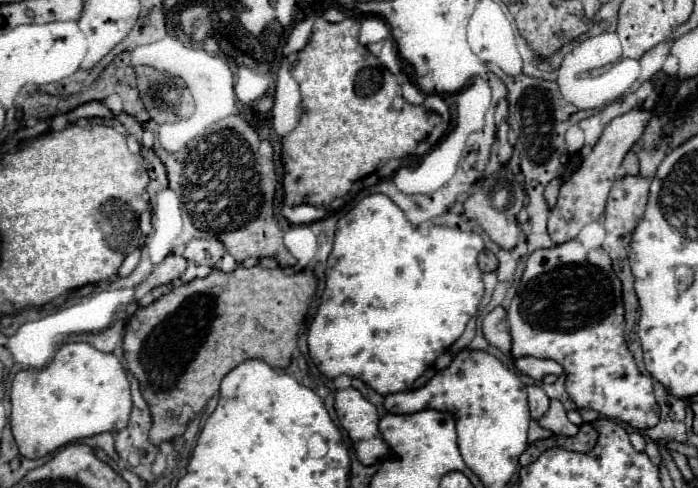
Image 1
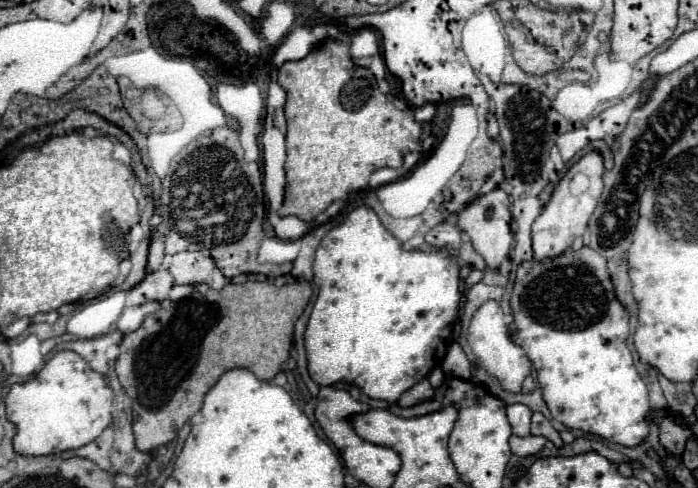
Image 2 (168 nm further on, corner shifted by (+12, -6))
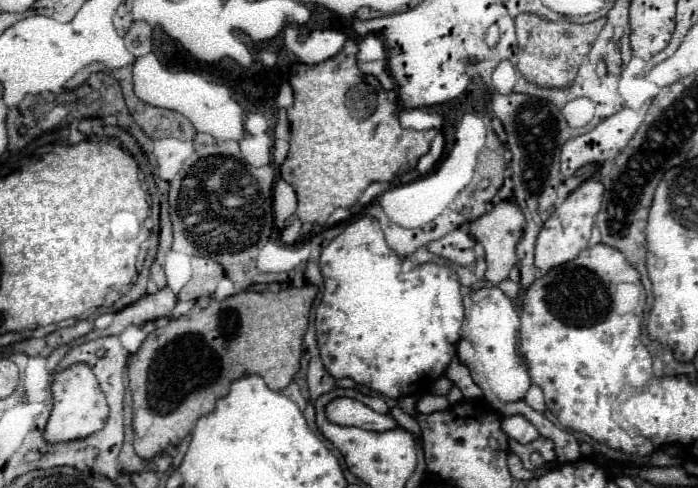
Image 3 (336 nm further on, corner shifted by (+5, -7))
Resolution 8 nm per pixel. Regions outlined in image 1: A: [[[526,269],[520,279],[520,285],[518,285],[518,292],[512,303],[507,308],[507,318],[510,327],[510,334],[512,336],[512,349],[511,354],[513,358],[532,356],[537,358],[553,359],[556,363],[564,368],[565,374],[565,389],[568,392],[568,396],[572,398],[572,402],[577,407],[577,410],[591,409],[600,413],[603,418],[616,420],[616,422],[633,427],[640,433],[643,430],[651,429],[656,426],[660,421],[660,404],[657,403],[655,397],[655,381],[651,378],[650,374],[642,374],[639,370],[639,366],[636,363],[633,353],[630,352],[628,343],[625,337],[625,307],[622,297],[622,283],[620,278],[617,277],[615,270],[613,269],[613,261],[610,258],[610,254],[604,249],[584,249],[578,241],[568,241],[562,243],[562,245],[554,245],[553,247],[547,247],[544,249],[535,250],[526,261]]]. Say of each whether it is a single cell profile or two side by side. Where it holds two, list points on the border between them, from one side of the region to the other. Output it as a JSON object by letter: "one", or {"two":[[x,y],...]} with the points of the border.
{"A":"one"}

